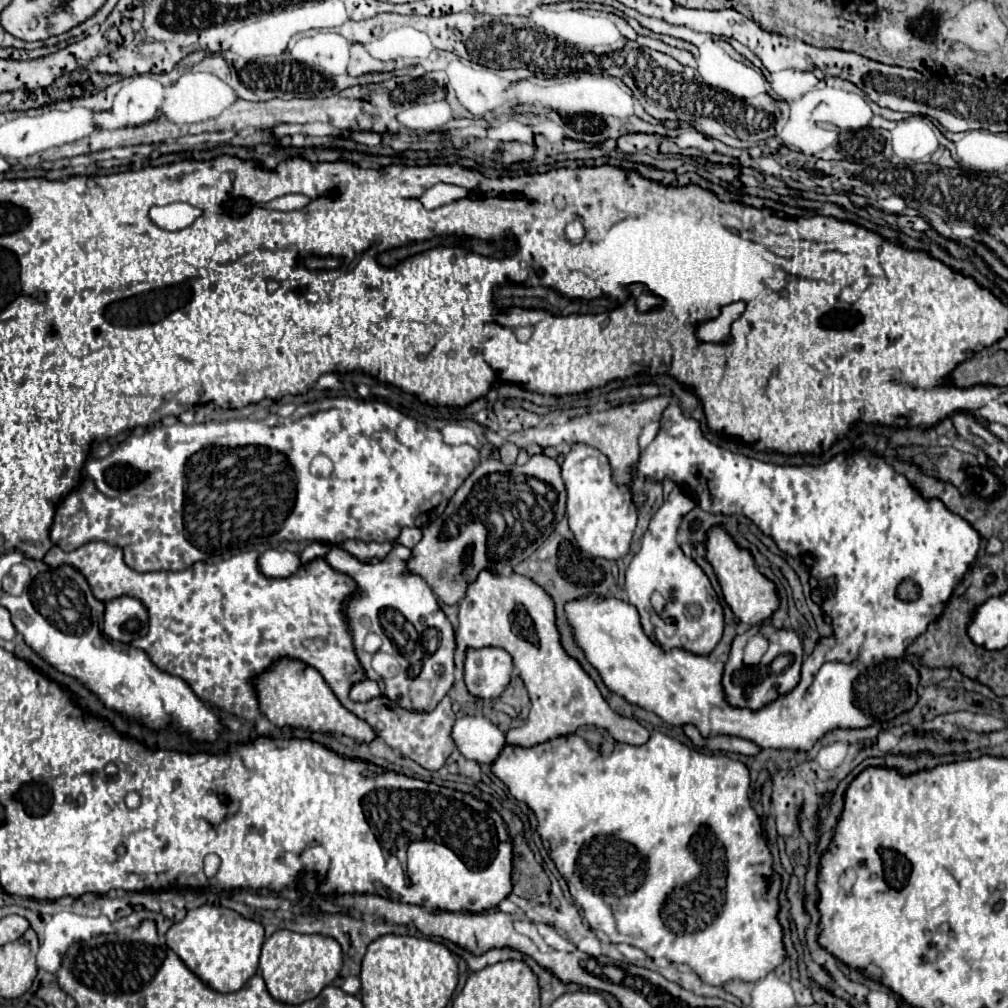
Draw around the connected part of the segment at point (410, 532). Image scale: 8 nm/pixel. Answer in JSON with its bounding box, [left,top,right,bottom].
[396,528,422,548]

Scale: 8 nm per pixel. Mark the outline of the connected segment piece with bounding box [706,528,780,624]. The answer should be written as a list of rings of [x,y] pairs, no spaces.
[[[712,528],[708,532],[706,548],[708,548],[706,558],[716,572],[716,578],[724,592],[724,600],[732,608],[734,616],[744,624],[760,624],[766,618],[770,618],[774,614],[774,610],[778,608],[780,600],[778,600],[778,594],[776,594],[776,588],[772,586],[772,582],[756,570],[750,552],[740,550],[722,528]]]

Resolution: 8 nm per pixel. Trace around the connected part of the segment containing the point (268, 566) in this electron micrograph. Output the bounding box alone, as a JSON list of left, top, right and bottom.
[258,550,300,578]

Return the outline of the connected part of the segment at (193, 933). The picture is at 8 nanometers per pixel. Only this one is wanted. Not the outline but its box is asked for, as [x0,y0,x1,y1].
[166,906,264,992]

